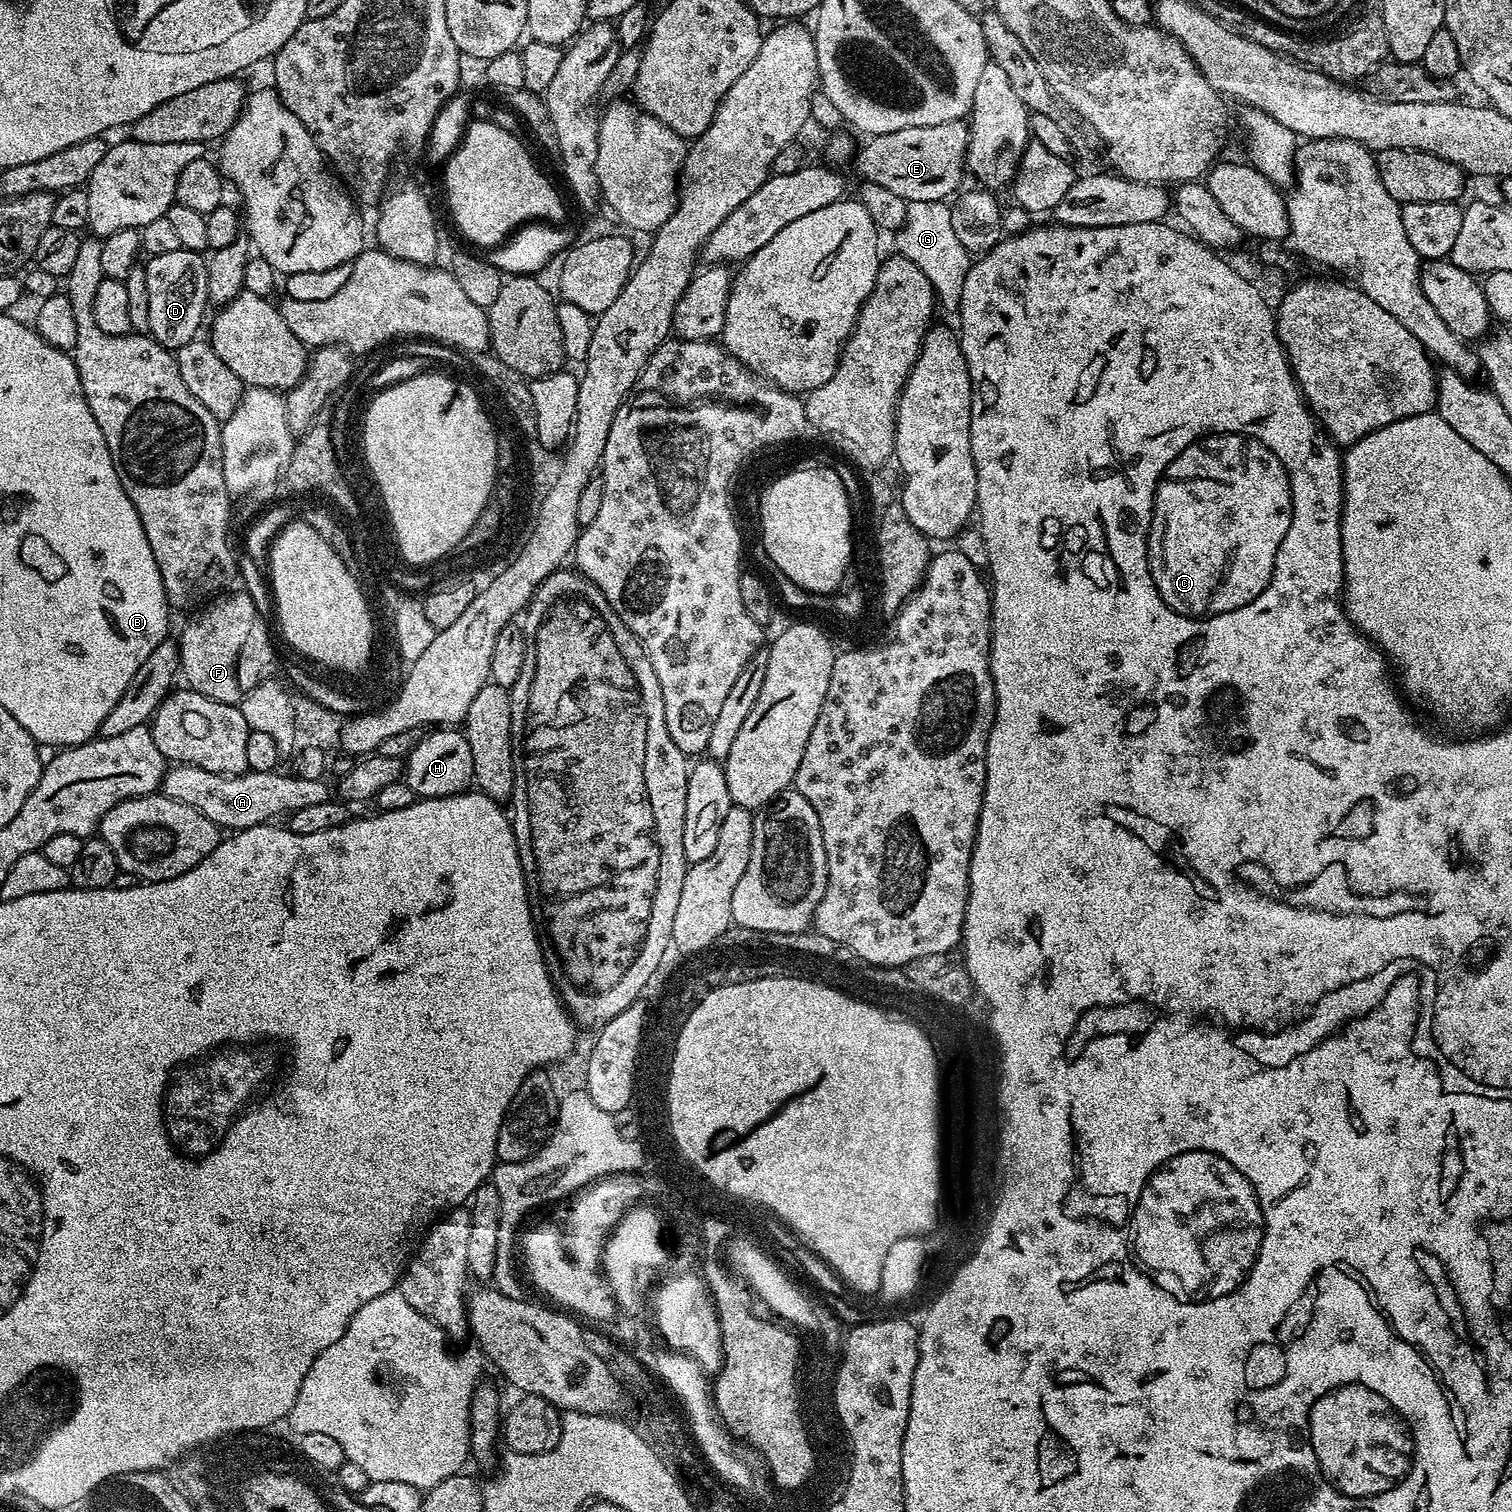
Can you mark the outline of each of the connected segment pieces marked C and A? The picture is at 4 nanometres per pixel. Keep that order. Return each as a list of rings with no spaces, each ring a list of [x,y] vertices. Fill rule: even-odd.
[[[1200,428],[1188,444],[1182,445],[1182,454],[1170,462],[1156,486],[1156,497],[1152,503],[1152,525],[1148,531],[1148,569],[1152,575],[1154,586],[1170,606],[1184,620],[1184,624],[1204,624],[1204,632],[1208,632],[1208,624],[1212,620],[1220,620],[1220,616],[1232,616],[1232,612],[1244,612],[1244,608],[1252,608],[1268,588],[1272,588],[1272,580],[1276,580],[1276,560],[1280,560],[1280,548],[1284,548],[1284,540],[1288,540],[1288,532],[1292,532],[1292,524],[1296,524],[1296,488],[1292,488],[1292,468],[1280,460],[1280,452],[1268,444],[1268,440],[1260,440],[1256,432],[1244,432],[1244,428]]]
[[[175,765],[165,773],[161,789],[163,795],[194,807],[214,821],[217,827],[231,831],[267,824],[275,821],[275,816],[283,817],[302,810],[302,806],[314,806],[317,802],[330,799],[330,792],[323,779],[311,780],[299,774],[283,776],[282,772],[249,770],[242,776],[224,776],[192,765]]]

